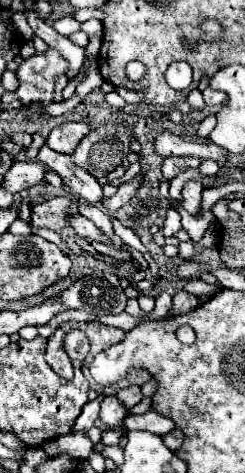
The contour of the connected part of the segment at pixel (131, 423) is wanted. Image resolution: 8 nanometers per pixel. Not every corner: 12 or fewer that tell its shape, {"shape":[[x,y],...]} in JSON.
{"shape":[[155,410],[127,416],[127,430],[169,434],[175,422]]}

